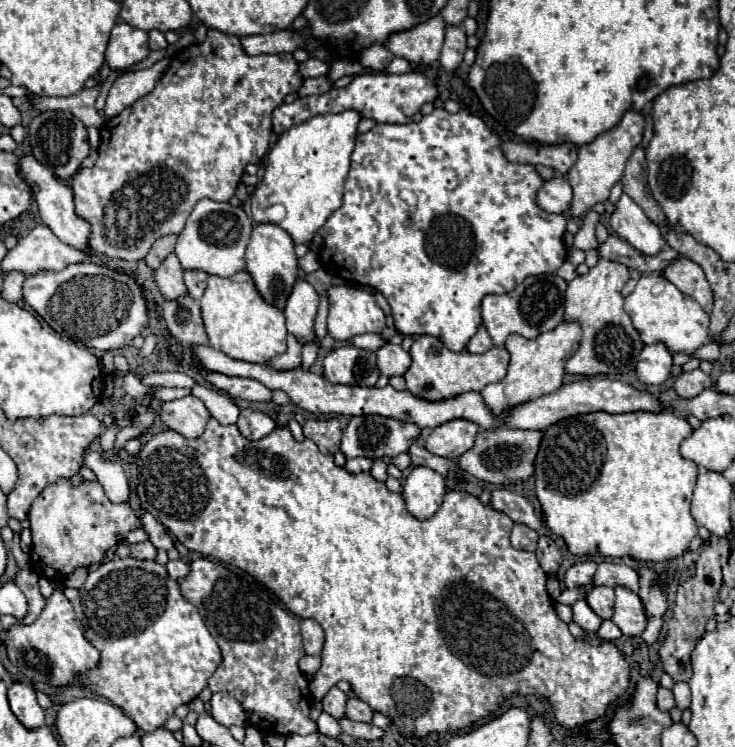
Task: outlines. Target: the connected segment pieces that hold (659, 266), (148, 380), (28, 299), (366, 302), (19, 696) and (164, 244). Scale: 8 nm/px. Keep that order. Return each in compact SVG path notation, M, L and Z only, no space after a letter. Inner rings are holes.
M609 235L607 241L597 245L597 255L609 261L617 261L623 263L631 269L637 271L663 271L665 267L669 267L673 261L677 261L679 253L671 247L665 247L659 255L655 257L645 257L639 251L635 251L635 247L631 247L625 239L619 239L617 235Z
M155 372L145 375L141 378L145 385L159 385L170 388L188 388L191 389L195 380L183 372Z
M77 263L59 273L31 275L25 279L23 299L59 335L97 351L117 351L129 345L147 325L147 303L137 281L97 263Z
M335 285L327 293L327 333L335 341L351 341L355 335L381 333L385 329L385 313L365 289Z
M15 681L9 687L7 697L9 697L9 705L11 705L13 715L21 721L21 725L25 725L31 731L45 725L45 713L39 707L37 697L35 697L35 689L29 683Z
M177 235L159 237L159 239L153 243L153 247L149 249L149 253L147 253L147 257L145 257L145 263L147 263L151 269L159 267L159 263L161 263L169 253L173 253L175 241L177 241Z

